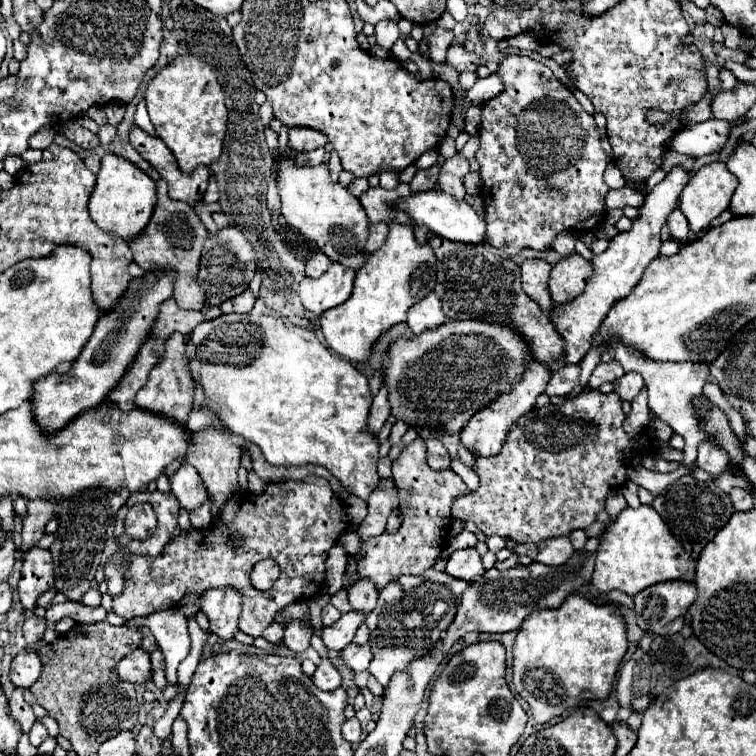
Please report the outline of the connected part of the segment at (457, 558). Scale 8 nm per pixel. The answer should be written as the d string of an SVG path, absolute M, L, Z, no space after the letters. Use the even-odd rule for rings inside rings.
M465 548L465 550L455 550L449 560L447 560L447 574L461 578L461 580L475 580L485 572L481 564L481 556L477 554L475 548Z

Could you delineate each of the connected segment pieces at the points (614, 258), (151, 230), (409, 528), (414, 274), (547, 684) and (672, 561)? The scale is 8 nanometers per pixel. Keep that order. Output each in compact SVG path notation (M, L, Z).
M681 164L673 166L673 170L649 194L645 194L645 202L639 208L639 216L631 220L633 222L631 230L619 232L613 240L609 240L609 248L603 254L593 258L595 274L587 282L585 292L579 294L569 304L557 306L551 312L551 322L555 324L557 332L565 340L565 358L569 364L579 364L579 360L585 356L585 352L591 350L593 334L599 330L599 324L607 316L609 308L631 292L631 288L641 280L641 274L645 272L647 264L659 254L661 228L667 222L669 214L677 208L681 192L687 186L687 182L691 180L691 174L693 174L693 170L689 170Z
M159 178L157 180L157 204L151 214L151 220L139 236L131 238L129 248L133 252L133 260L143 270L161 270L161 268L177 270L173 298L177 300L181 308L201 310L205 306L205 296L197 284L197 270L199 270L199 256L201 256L205 238L207 238L207 228L203 226L195 210L187 202L171 200L167 196L167 184Z
M415 438L393 462L393 480L401 502L401 528L395 534L381 534L361 542L363 558L357 562L359 578L369 578L381 590L401 574L423 574L439 558L443 540L451 526L451 504L471 492L451 470L431 470L425 460L425 440Z
M391 222L391 224L389 224L389 234L387 234L387 238L385 238L385 244L383 244L379 250L375 250L373 254L369 254L367 260L365 260L365 264L363 264L363 268L357 270L351 298L349 298L345 304L341 304L339 308L331 308L331 310L327 310L327 312L321 314L321 330L323 330L323 336L325 336L327 344L329 344L339 356L343 356L343 358L349 358L349 360L355 360L355 362L367 360L373 342L375 342L385 330L389 330L393 324L405 322L407 310L409 310L415 302L423 300L429 292L433 292L433 288L435 288L435 274L437 274L437 260L435 260L435 254L431 252L429 240L425 240L425 242L421 244L421 242L417 242L417 238L415 238L413 226L399 224L399 222Z
M571 594L561 608L547 608L523 620L513 646L513 686L527 700L535 722L549 724L581 700L605 700L627 652L623 614L615 604L595 606Z
M651 506L625 508L601 534L591 584L599 592L621 590L629 596L665 580L693 580L695 562L669 532L663 518Z

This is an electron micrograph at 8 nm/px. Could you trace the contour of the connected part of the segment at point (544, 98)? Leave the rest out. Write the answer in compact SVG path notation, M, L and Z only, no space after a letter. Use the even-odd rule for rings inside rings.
M505 56L497 74L505 88L481 106L481 146L475 156L483 178L487 242L505 254L517 254L523 248L549 248L561 230L593 230L595 226L601 226L603 200L609 192L609 186L603 182L607 154L601 148L601 136L591 114L581 108L573 92L563 86L547 66L529 56Z

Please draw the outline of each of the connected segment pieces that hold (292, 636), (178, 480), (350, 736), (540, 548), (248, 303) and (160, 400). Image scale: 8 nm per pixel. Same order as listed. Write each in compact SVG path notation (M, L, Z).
M293 620L293 622L289 622L289 624L285 626L283 642L285 642L285 646L287 646L291 652L299 654L299 652L303 652L303 650L309 648L309 638L311 638L311 634L313 634L313 630L311 630L307 624L303 624L301 620Z
M183 462L169 482L171 482L173 496L179 500L181 508L185 508L187 512L193 512L195 508L203 506L203 502L207 500L207 490L203 486L203 480L191 464Z
M353 716L353 718L347 718L345 724L343 724L343 738L349 740L351 744L357 744L363 736L363 730L361 730L361 724L359 720Z
M551 538L539 544L517 544L515 552L527 554L533 562L541 562L547 566L561 566L571 558L573 546L569 538Z
M247 290L247 292L243 292L243 294L223 302L221 304L221 312L223 314L229 314L229 312L249 312L253 308L253 302L255 302L255 298L253 298L251 290Z
M175 332L171 334L167 340L165 340L165 352L161 354L159 362L153 366L149 378L147 378L147 384L137 392L135 396L135 404L139 408L147 408L151 412L159 412L167 418L173 418L181 424L187 422L187 414L191 412L193 408L193 380L191 380L191 374L189 374L189 368L187 368L187 362L185 362L185 336Z

